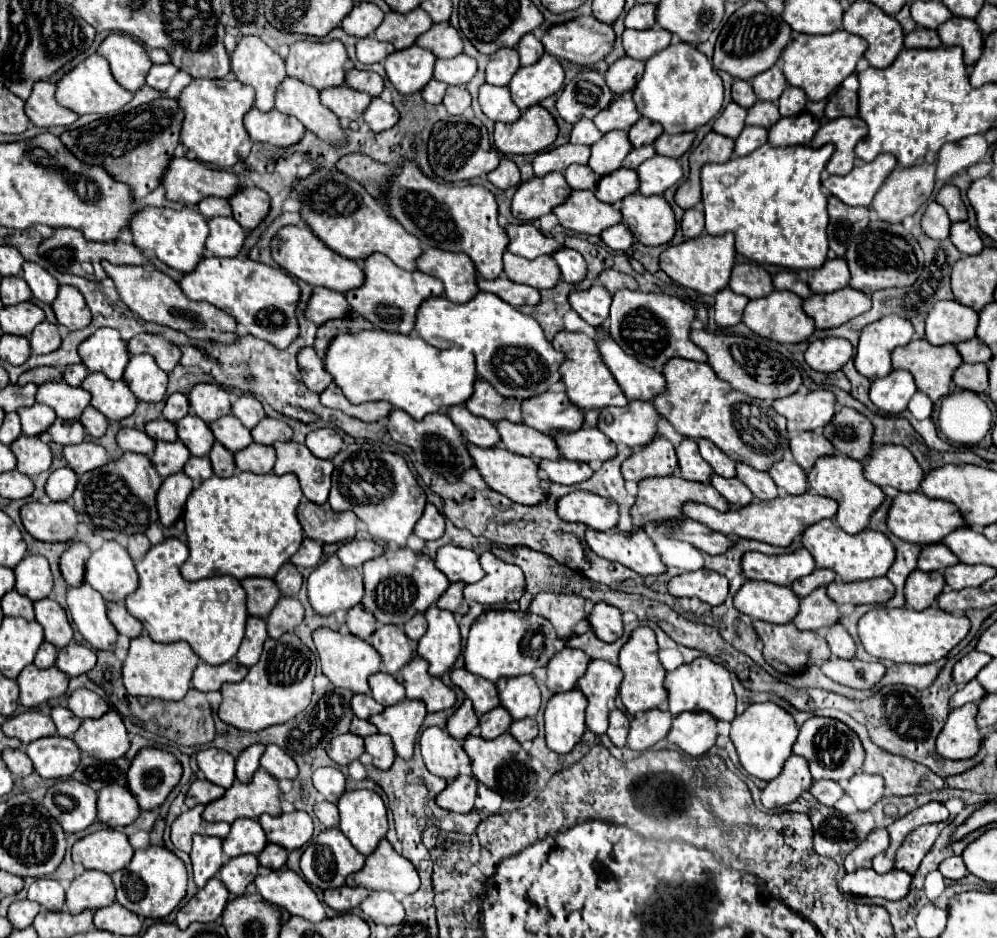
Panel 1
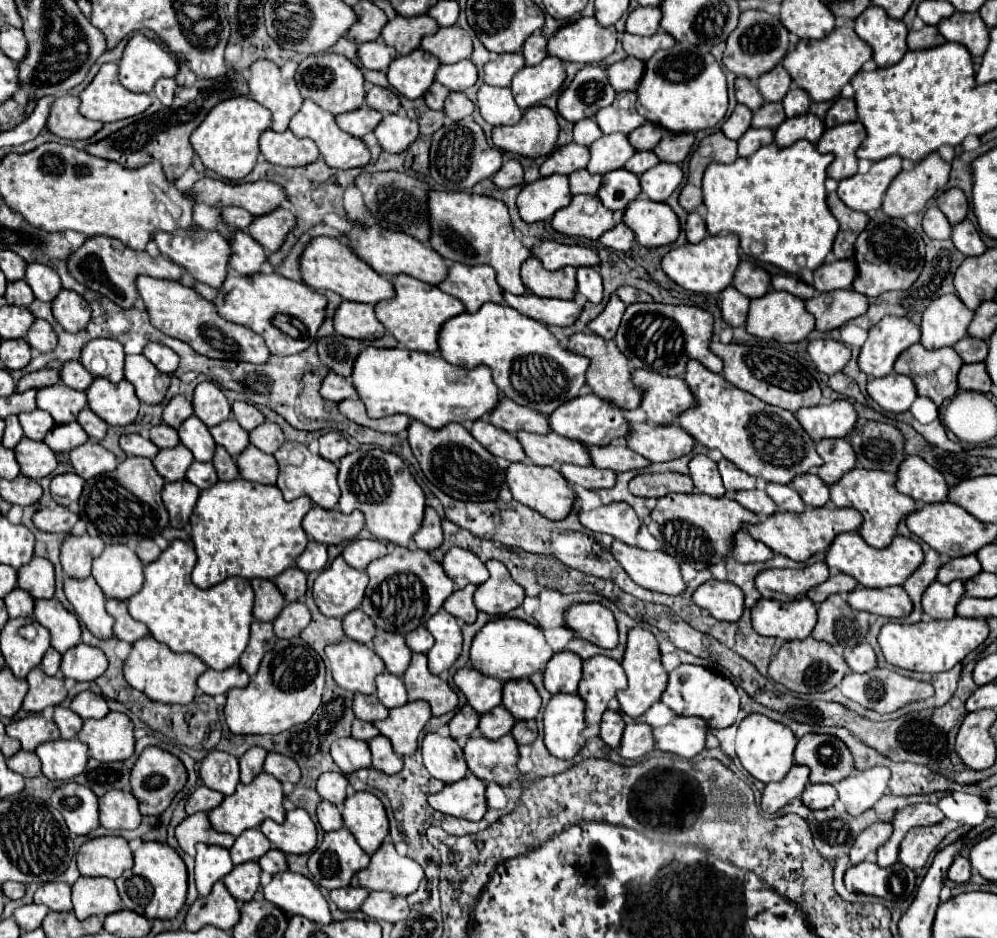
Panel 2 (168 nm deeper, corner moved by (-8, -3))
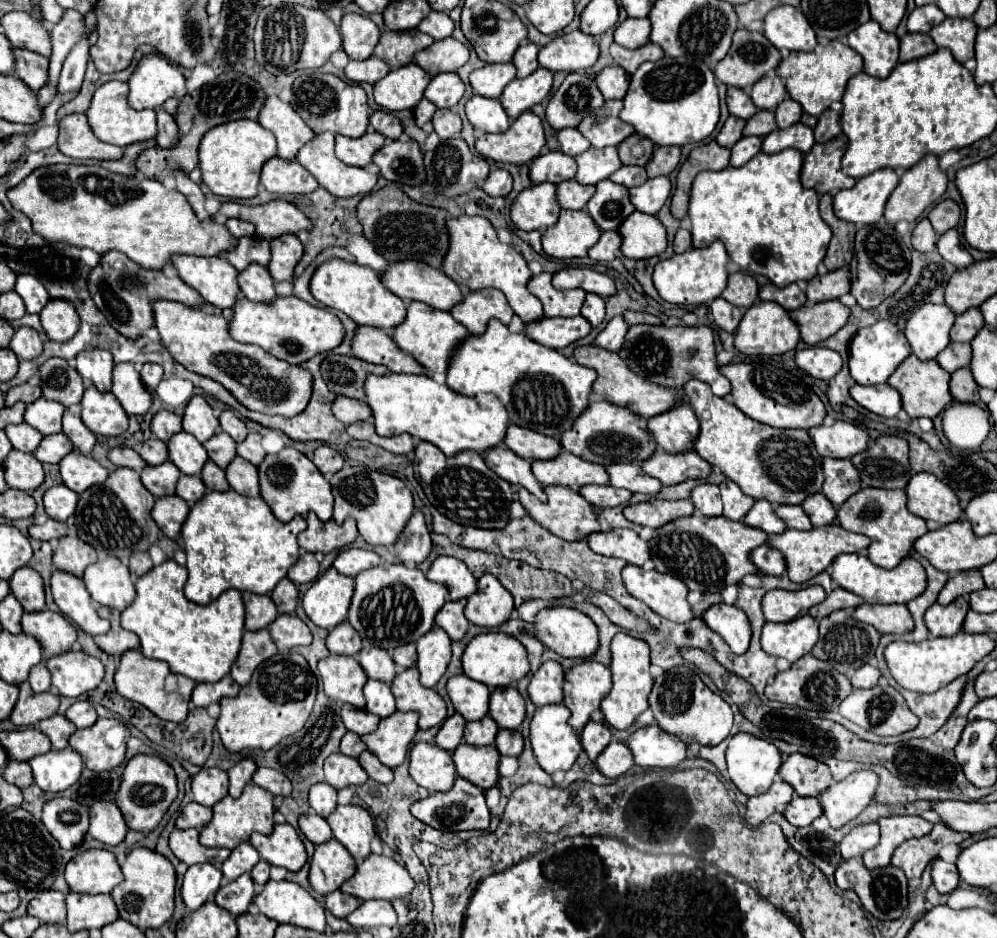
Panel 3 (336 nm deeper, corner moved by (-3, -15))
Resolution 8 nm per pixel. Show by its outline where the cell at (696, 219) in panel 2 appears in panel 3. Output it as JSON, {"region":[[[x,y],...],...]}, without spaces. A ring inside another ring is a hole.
{"region":[[[678,229],[678,233],[676,233],[676,237],[674,237],[674,251],[676,253],[684,253],[684,251],[688,251],[692,247],[692,235],[690,235],[690,231],[688,229]]]}

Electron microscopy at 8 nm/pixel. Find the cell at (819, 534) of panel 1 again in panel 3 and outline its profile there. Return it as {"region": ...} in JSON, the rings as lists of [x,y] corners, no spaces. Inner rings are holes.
{"region":[[[844,553],[834,559],[830,577],[842,589],[860,595],[866,603],[908,603],[926,589],[926,571],[914,557],[904,557],[894,569],[880,569],[862,553]]]}

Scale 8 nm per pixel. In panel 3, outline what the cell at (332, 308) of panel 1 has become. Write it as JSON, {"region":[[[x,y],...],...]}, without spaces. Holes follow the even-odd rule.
{"region":[[[358,325],[352,339],[352,355],[368,363],[382,363],[394,373],[426,373],[412,355],[400,351],[392,337],[378,327]]]}

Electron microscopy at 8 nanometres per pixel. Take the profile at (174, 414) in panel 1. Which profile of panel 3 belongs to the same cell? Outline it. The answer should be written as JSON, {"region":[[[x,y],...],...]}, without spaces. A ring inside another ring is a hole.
{"region":[[[158,411],[150,423],[150,429],[158,439],[168,441],[182,429],[182,417],[172,411]]]}

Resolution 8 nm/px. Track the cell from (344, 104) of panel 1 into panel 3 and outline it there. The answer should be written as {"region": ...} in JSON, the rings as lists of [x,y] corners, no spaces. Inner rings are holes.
{"region":[[[366,131],[360,139],[348,139],[344,135],[336,135],[336,155],[340,161],[348,165],[362,167],[372,161],[372,155],[384,145],[384,135],[376,135],[376,131]]]}

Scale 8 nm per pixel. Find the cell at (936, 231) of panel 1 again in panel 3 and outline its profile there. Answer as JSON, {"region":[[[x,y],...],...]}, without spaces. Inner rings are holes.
{"region":[[[922,219],[912,231],[912,247],[916,251],[934,251],[936,239],[938,239],[938,235],[936,235],[934,227],[928,223],[928,219]]]}

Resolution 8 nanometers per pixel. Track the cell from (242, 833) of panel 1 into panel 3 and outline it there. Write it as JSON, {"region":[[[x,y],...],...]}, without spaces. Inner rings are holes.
{"region":[[[242,843],[240,847],[236,847],[230,857],[224,861],[222,865],[222,873],[228,881],[238,879],[242,873],[250,873],[252,867],[260,861],[258,851],[252,847],[252,843]]]}

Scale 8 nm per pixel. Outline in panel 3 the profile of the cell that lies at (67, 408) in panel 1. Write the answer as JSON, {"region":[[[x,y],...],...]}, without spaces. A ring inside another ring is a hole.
{"region":[[[40,397],[38,401],[26,407],[24,421],[36,427],[42,435],[54,435],[54,433],[60,433],[62,415],[64,415],[64,405]]]}

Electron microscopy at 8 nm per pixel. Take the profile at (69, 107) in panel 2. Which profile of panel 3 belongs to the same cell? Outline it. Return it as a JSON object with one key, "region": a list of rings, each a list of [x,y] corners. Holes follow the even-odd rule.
{"region":[[[70,113],[58,121],[58,149],[74,159],[118,159],[122,147],[94,137],[84,113]]]}

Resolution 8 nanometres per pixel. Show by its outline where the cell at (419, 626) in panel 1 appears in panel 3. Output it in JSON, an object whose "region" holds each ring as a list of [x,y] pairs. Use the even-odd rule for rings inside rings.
{"region":[[[406,643],[394,649],[394,663],[398,665],[398,669],[408,669],[408,667],[416,667],[416,647],[414,643]]]}

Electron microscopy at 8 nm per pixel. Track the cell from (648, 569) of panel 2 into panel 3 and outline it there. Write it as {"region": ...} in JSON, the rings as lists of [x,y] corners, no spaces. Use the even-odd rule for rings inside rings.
{"region":[[[626,565],[622,569],[622,581],[632,597],[646,603],[658,615],[676,623],[692,619],[692,609],[686,601],[688,587],[680,579],[654,569],[646,571],[636,565]]]}

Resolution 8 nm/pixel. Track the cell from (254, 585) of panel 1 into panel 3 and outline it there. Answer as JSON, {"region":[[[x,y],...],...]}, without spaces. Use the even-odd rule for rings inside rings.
{"region":[[[250,591],[242,593],[244,605],[246,605],[246,629],[248,631],[260,631],[268,627],[276,617],[276,605],[272,603],[270,595],[252,595]]]}

